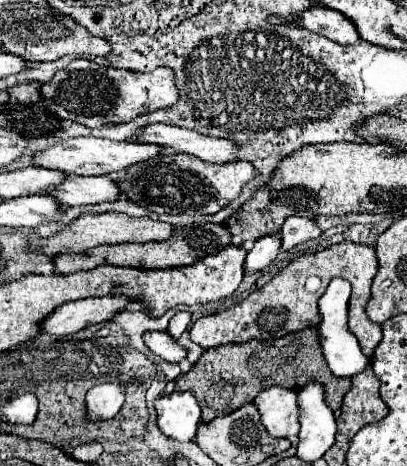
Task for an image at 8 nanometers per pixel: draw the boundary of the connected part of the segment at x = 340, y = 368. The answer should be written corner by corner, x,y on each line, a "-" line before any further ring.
344,279
330,281
326,293
320,297
320,315
322,315
322,323
318,325
320,343
322,343
322,353
328,361
328,367
336,377
354,377
356,373
362,373
370,363
370,359
360,353
356,337
346,327
348,299
350,299
350,283

